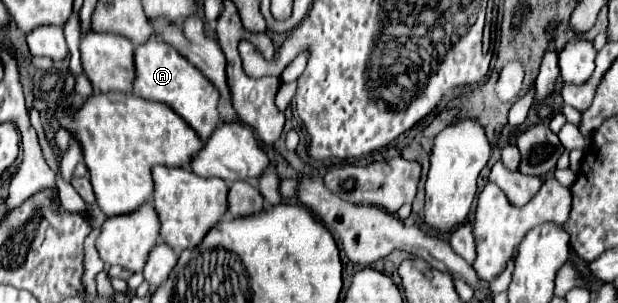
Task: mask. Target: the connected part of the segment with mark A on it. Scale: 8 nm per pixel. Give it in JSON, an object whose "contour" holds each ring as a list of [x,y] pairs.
{"contour":[[[150,39],[134,49],[134,69],[136,77],[132,83],[132,91],[138,97],[146,97],[150,101],[162,101],[170,105],[198,135],[206,139],[220,121],[216,103],[218,103],[218,89],[202,75],[198,67],[194,67],[186,57],[182,57],[174,47],[164,41]]]}

